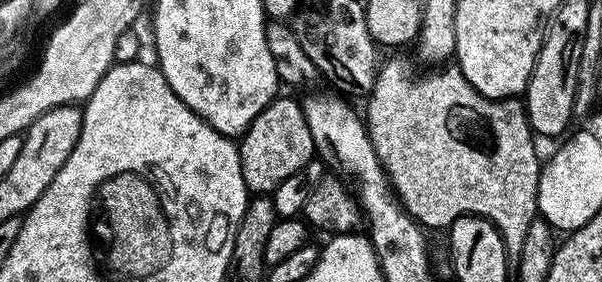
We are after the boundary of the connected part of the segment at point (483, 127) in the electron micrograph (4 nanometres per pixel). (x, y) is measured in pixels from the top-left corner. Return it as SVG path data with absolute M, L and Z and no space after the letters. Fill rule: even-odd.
M389 61L380 66L377 75L377 86L373 89L369 101L369 117L367 115L367 128L369 131L369 139L375 149L375 155L381 160L381 166L385 169L385 173L389 176L389 183L393 187L394 194L399 198L400 204L405 206L405 212L417 222L418 225L426 230L442 229L448 231L453 228L454 221L459 217L481 217L485 221L490 221L499 232L505 244L505 250L509 256L510 262L516 263L521 260L523 255L523 246L527 240L527 234L531 232L531 223L535 223L539 219L539 185L543 168L543 158L537 154L538 142L535 140L535 134L531 126L529 126L529 114L526 106L520 100L512 101L492 101L487 99L479 91L475 91L475 87L471 87L471 83L467 83L467 79L463 75L460 67L441 67L436 71L429 71L426 77L421 77L416 81L413 73L409 69L405 69L405 65L401 61Z

